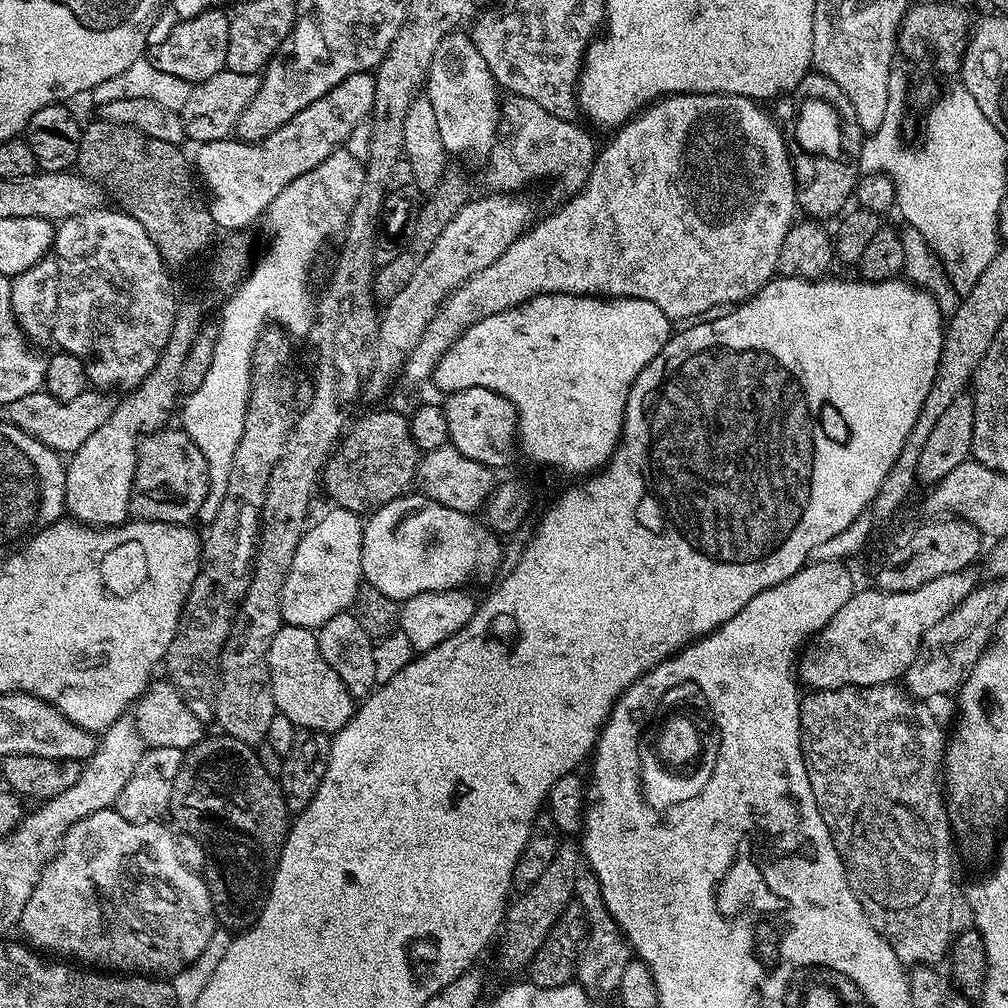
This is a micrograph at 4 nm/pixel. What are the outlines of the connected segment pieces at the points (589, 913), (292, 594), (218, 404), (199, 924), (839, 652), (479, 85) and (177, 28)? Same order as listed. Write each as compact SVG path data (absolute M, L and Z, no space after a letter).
M580 874L576 879L575 899L584 910L584 919L588 921L588 934L584 937L584 946L576 960L575 983L585 988L593 997L601 998L607 992L615 993L620 987L620 979L634 953L632 945L624 937L614 918L606 910L600 893L600 883L591 874Z
M331 507L313 527L305 531L282 592L280 607L284 624L319 629L332 617L353 607L357 590L363 579L361 570L363 519L356 512Z
M337 150L330 154L330 158L326 158L326 162L322 162L318 166L314 166L314 170L310 170L306 174L302 174L302 178L294 178L294 182L290 182L290 186L286 186L286 190L282 190L282 194L278 194L278 198L274 198L274 202L269 206L266 213L266 221L272 226L272 245L264 252L264 257L260 261L251 265L250 271L245 275L244 279L236 285L232 296L225 304L224 309L220 312L220 340L215 341L213 350L213 361L210 364L210 370L206 373L205 381L198 390L186 396L182 404L182 412L184 408L184 424L182 430L190 437L198 446L198 450L202 450L202 458L206 458L208 463L208 496L204 499L204 507L202 509L205 517L212 517L218 510L218 506L222 502L222 498L226 494L226 482L230 478L230 462L234 462L234 450L238 450L238 442L242 438L242 432L246 426L246 412L248 410L248 399L252 393L252 359L256 354L256 344L260 341L260 336L265 332L269 325L279 326L289 337L296 336L307 337L311 333L314 323L314 300L308 297L308 275L312 272L312 263L316 260L316 255L324 248L324 243L331 236L339 237L344 229L348 226L348 219L354 210L354 202L358 202L358 194L362 194L362 182L364 181L364 164L357 161L354 156L345 150Z
M103 808L101 812L92 812L88 816L83 816L74 826L70 826L70 830L64 836L64 843L60 845L60 851L42 870L42 874L34 886L34 894L30 894L30 898L26 898L26 906L22 910L22 918L18 925L18 932L25 936L23 939L41 953L51 954L56 958L67 958L69 961L79 962L81 965L91 966L96 970L111 970L116 974L171 978L183 970L187 964L194 962L194 958L198 958L198 954L202 954L202 950L206 950L206 942L210 942L210 934L216 932L218 908L217 905L210 902L210 894L207 886L204 885L203 875L190 870L186 866L186 862L182 862L176 845L177 833L167 823L165 824L160 820L130 822L112 808Z
M969 566L951 572L945 576L926 582L921 588L905 592L885 592L879 586L853 591L850 602L826 622L826 626L817 632L798 656L798 680L801 685L812 690L834 690L835 688L861 688L862 686L878 686L899 681L904 672L914 662L918 650L922 646L922 638L934 622L946 618L950 610L962 602L968 594L978 587L975 567Z
M454 31L446 38L442 38L442 42L438 42L438 50L434 50L434 58L430 62L426 95L430 106L434 106L438 131L445 150L453 157L473 152L474 155L484 158L491 153L502 128L502 96L495 78L490 74L487 62L482 58L482 54L478 54L478 46L467 31Z
M208 6L196 16L177 19L177 24L165 34L164 41L156 49L151 49L152 64L165 74L174 74L174 78L182 78L193 86L206 78L214 78L214 74L226 68L226 42L230 42L228 18L227 11L219 12Z

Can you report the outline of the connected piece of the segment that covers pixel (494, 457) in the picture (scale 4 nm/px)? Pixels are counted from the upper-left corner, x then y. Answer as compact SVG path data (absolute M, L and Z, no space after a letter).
M467 388L450 392L443 397L442 411L448 427L448 439L466 458L482 462L488 468L499 470L518 456L518 417L516 407L494 390Z

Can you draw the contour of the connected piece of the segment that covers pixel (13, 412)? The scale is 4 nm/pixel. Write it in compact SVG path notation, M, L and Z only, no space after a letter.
M41 390L26 394L26 398L18 398L18 402L7 404L6 419L8 423L18 426L48 448L61 454L71 454L80 449L86 439L90 438L90 434L94 434L112 413L113 403L105 396L105 393L98 390L86 390L78 398L62 403L49 392Z

